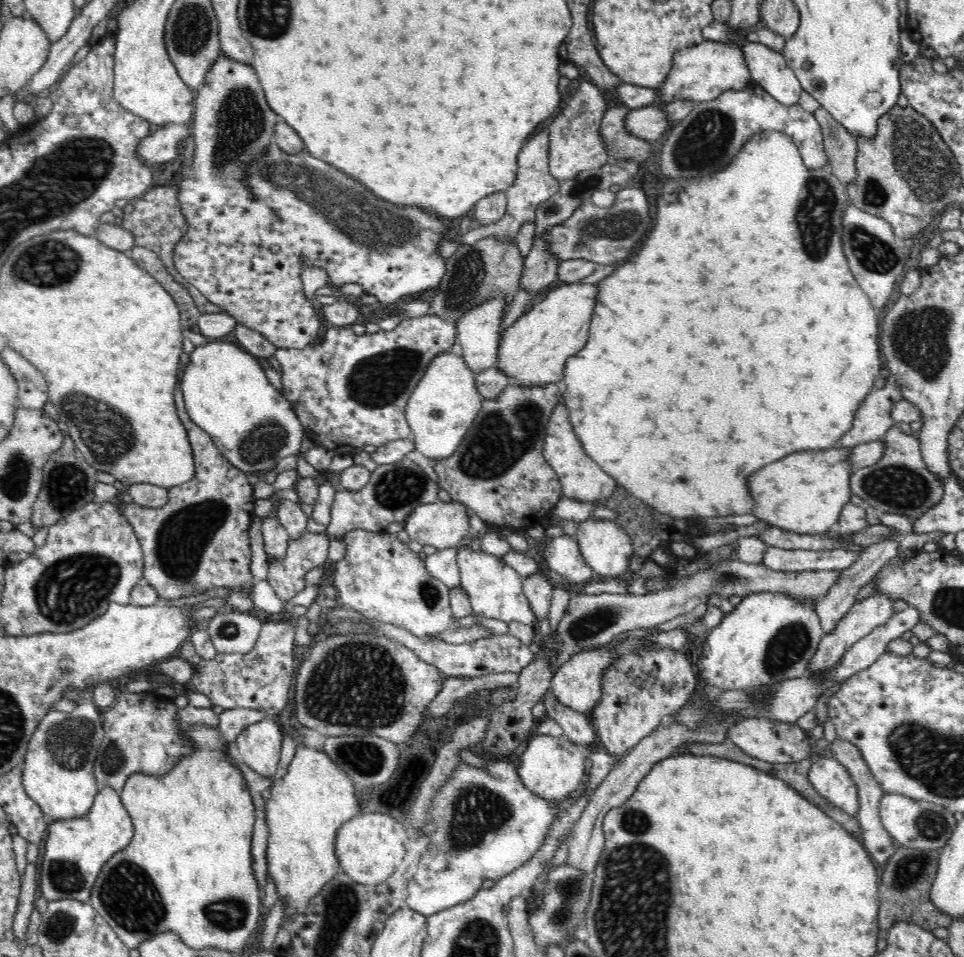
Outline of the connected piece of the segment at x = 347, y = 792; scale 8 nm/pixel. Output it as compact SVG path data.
M300 745L286 774L270 786L270 800L264 806L270 828L268 872L286 902L286 914L296 914L300 906L306 906L313 895L340 873L339 861L334 856L335 836L340 826L358 816L361 810L354 780L320 749Z

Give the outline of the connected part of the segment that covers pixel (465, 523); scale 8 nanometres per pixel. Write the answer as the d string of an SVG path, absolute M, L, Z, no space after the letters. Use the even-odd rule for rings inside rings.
M440 500L431 501L430 504L420 504L412 509L406 517L405 530L412 540L416 540L422 546L434 546L436 550L458 546L464 536L470 530L468 508L461 501L453 500L446 503Z

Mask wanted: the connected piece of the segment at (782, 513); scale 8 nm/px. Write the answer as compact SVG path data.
M834 446L796 452L780 462L768 464L750 478L750 492L756 500L756 514L753 515L760 521L796 534L822 535L830 532L852 496L847 480L853 468L850 458L848 447Z

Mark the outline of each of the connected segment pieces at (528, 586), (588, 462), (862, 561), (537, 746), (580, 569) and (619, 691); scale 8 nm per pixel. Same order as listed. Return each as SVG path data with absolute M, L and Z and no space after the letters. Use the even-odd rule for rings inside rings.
M540 572L538 574L530 574L526 578L522 577L522 590L529 600L532 613L536 616L536 624L537 622L542 622L542 620L548 620L554 585Z
M563 402L554 405L554 410L552 410L548 424L546 424L543 443L544 459L555 470L565 496L580 502L605 502L614 494L617 486L616 480L604 472L584 452L582 443L579 442L578 437L574 434L566 405Z
M886 539L864 548L859 554L859 557L852 563L850 568L844 568L842 570L842 576L830 586L827 596L821 599L821 602L814 608L819 616L821 627L825 632L832 632L834 626L842 620L842 616L848 612L850 606L854 605L857 600L856 596L860 592L863 584L866 584L875 572L879 569L880 565L883 565L884 561L887 561L890 557L894 556L894 552L898 550L898 543L894 539Z
M530 733L527 736L526 741L529 745L523 752L521 760L516 761L518 762L518 774L534 793L552 802L560 802L579 785L583 776L583 761L586 760L582 754L584 749L570 741L566 734L558 737L551 735L533 737L532 735L533 733Z
M562 534L548 538L542 546L542 551L549 568L568 580L570 585L580 586L596 577L581 555L575 536Z
M654 647L652 651L642 651L641 654L624 655L614 659L613 663L605 670L601 678L601 696L594 706L592 718L594 726L598 730L599 748L606 754L622 757L630 748L638 744L640 737L652 732L656 726L660 726L664 720L673 718L687 709L692 704L698 686L698 675L692 671L692 662L688 651L678 652L666 647Z

